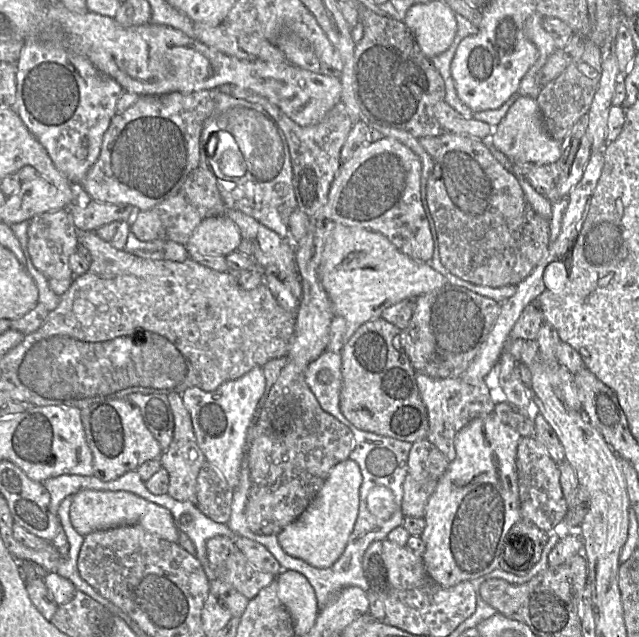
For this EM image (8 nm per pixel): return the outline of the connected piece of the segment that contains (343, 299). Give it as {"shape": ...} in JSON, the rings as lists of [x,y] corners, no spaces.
{"shape":[[[338,225],[327,238],[319,267],[319,277],[332,303],[334,314],[346,321],[344,344],[364,323],[403,300],[439,289],[448,280],[429,263],[402,253],[384,235],[364,228]]]}

